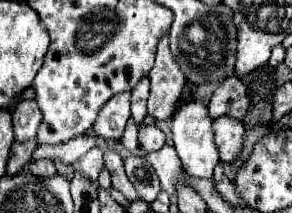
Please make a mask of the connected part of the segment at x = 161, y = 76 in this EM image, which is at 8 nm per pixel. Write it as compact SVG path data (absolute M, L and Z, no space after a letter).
M168 34L158 40L156 50L158 50L156 64L148 74L148 80L150 80L148 114L160 122L160 120L168 120L176 110L176 102L182 94L186 76L170 52Z

